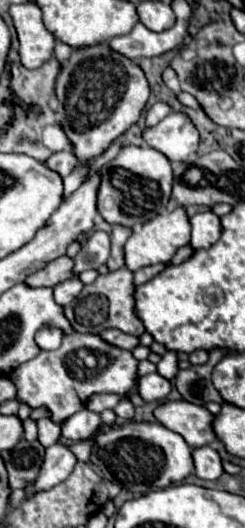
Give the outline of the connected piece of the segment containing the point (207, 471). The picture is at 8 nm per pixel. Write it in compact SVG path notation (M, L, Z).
M197 447L193 449L195 475L199 479L219 479L223 473L221 459L213 447Z

